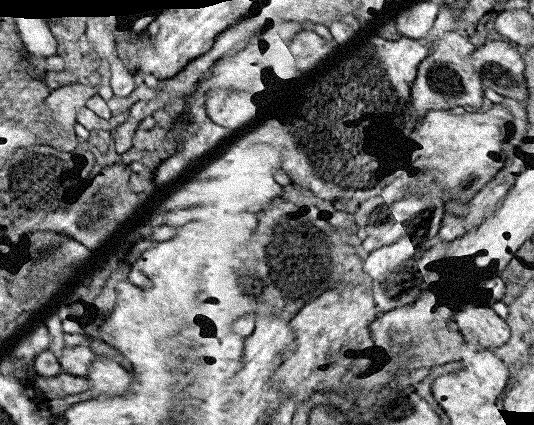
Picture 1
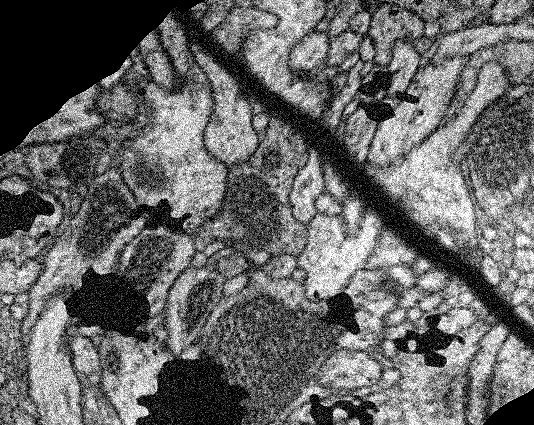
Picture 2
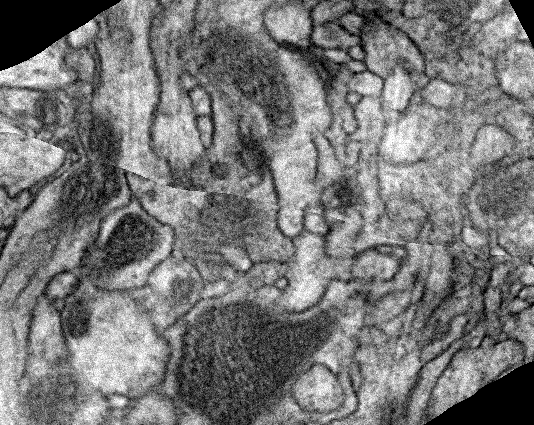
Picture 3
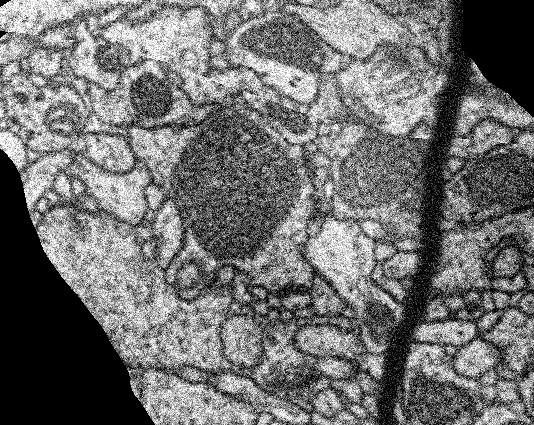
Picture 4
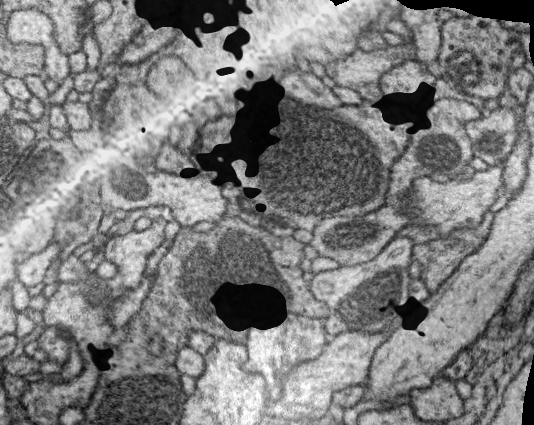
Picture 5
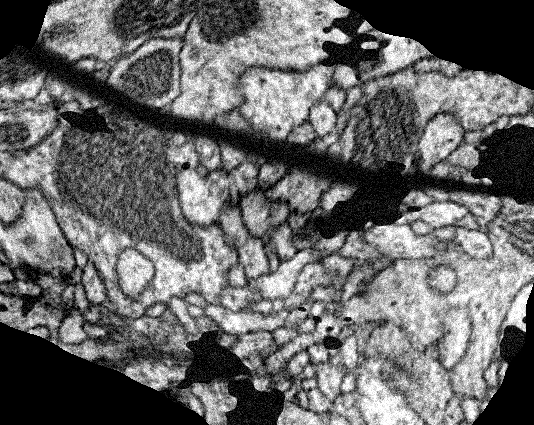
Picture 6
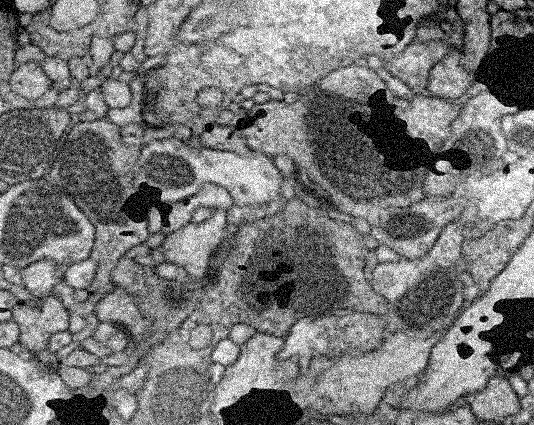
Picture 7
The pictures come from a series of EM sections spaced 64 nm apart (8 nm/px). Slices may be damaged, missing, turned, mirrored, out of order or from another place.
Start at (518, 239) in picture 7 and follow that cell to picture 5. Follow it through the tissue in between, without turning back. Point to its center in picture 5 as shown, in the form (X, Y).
(443, 255)

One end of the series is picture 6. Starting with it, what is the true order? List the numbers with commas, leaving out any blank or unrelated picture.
6, 3, 2, 1, 4, 5, 7

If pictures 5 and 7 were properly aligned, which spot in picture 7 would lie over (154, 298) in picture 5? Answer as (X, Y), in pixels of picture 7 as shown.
(214, 298)

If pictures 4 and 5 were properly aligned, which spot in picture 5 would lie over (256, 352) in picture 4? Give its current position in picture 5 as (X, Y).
(154, 89)

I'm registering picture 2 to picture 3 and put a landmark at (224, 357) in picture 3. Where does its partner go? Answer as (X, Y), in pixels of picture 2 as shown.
(235, 367)

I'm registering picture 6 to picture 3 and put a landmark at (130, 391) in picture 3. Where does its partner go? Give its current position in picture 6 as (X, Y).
(55, 100)

